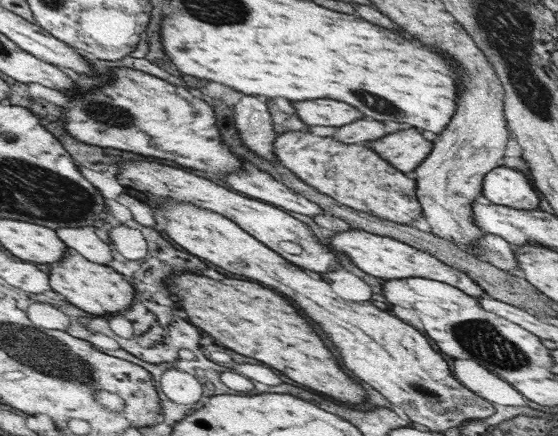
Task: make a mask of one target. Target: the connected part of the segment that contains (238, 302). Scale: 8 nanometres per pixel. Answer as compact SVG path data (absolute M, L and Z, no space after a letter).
M197 274L171 276L167 288L177 296L179 309L185 310L189 322L217 338L217 344L235 350L237 354L265 362L267 366L281 370L291 380L309 386L321 394L335 398L337 402L361 404L365 400L363 388L341 372L335 356L329 352L325 342L315 334L309 322L299 316L285 298L257 282L247 280L211 280Z

